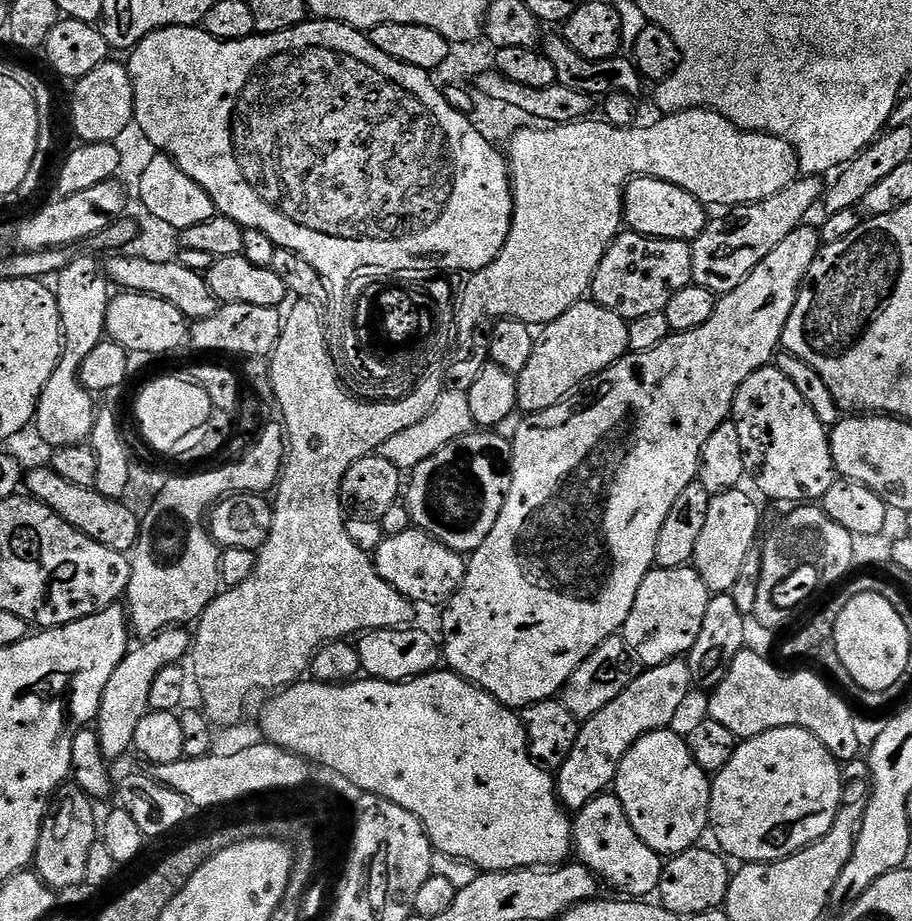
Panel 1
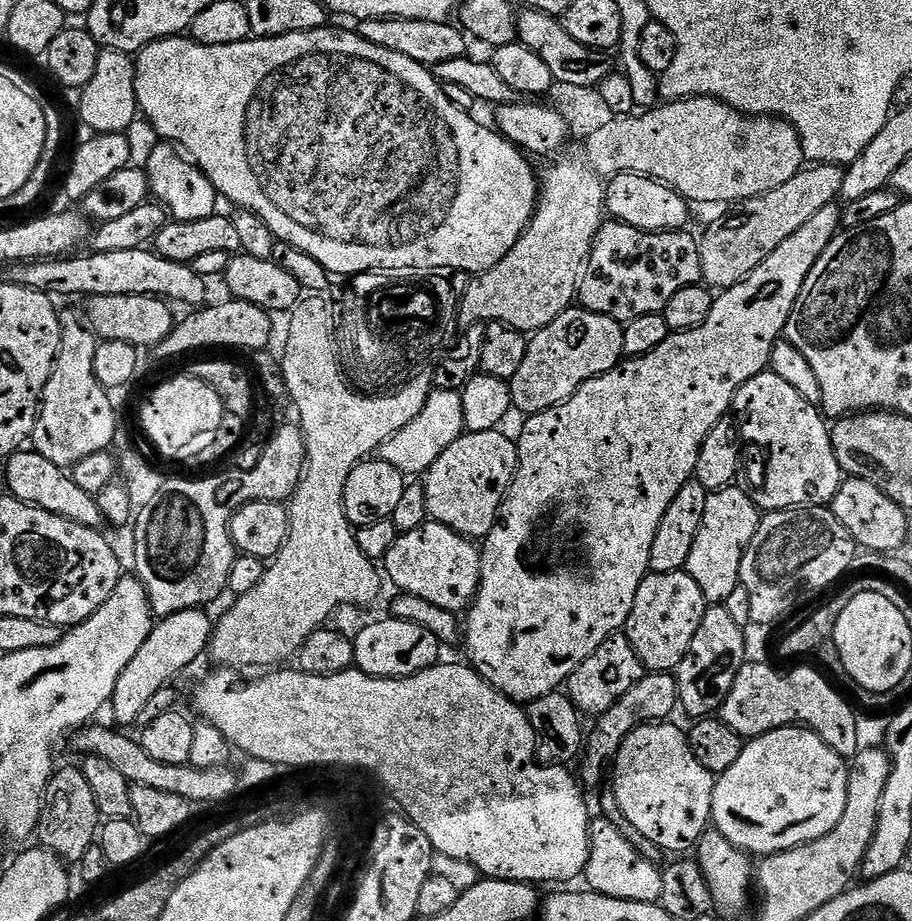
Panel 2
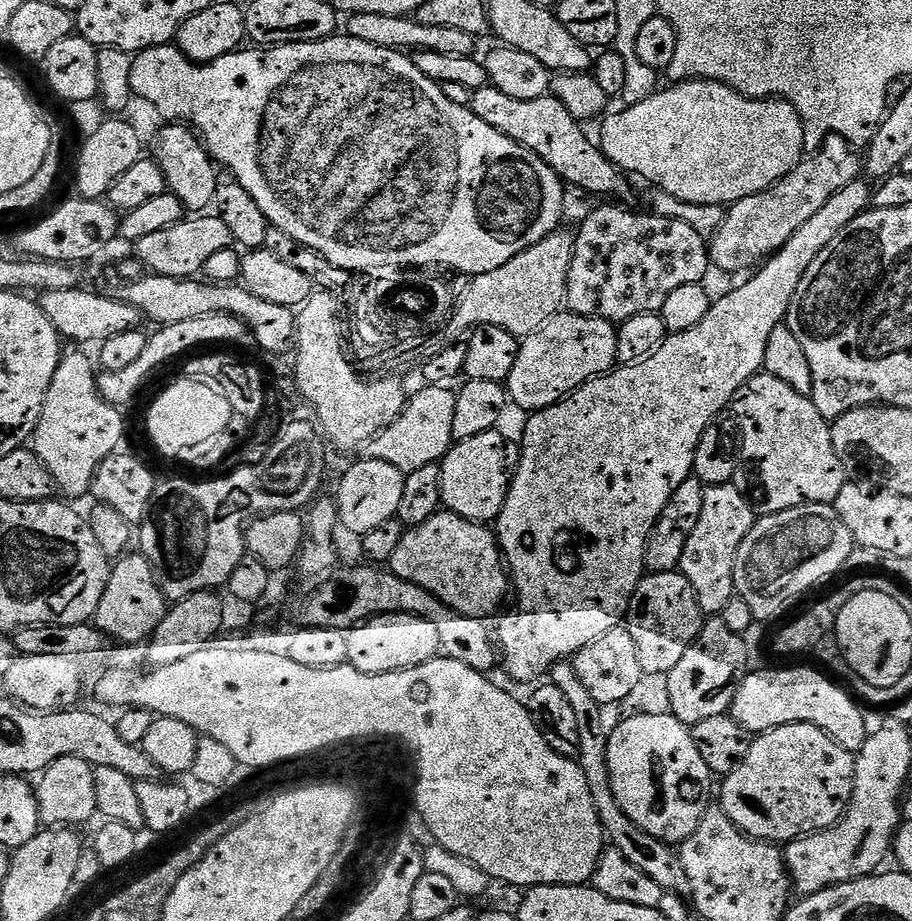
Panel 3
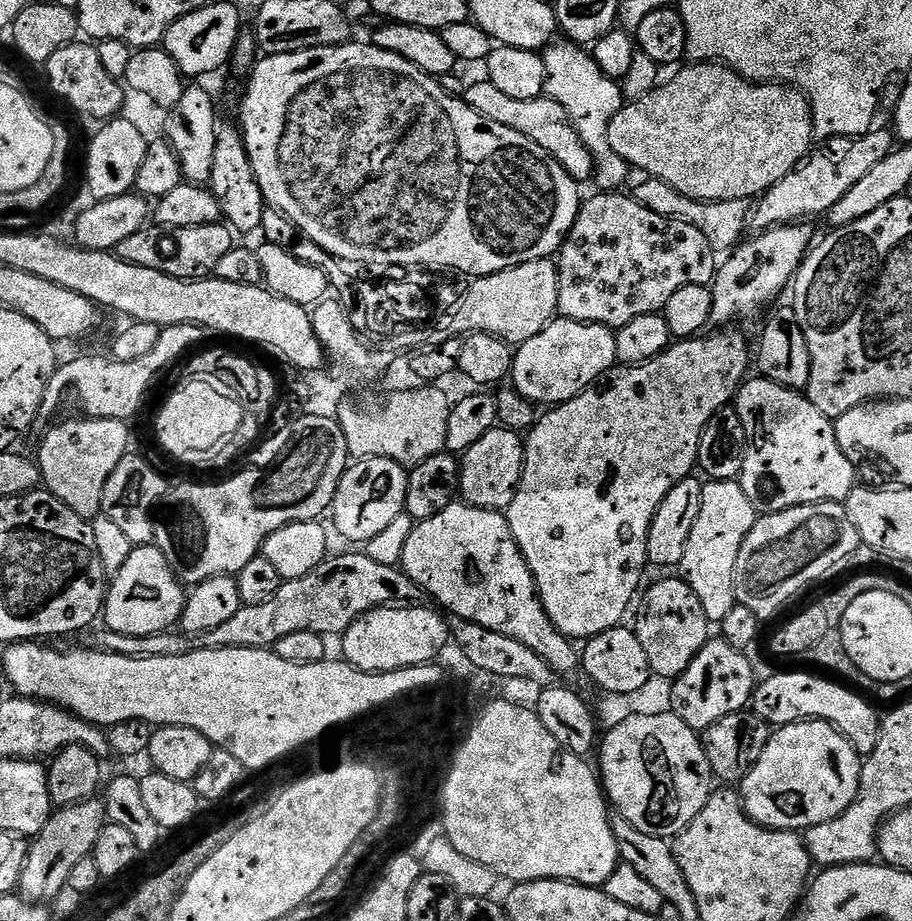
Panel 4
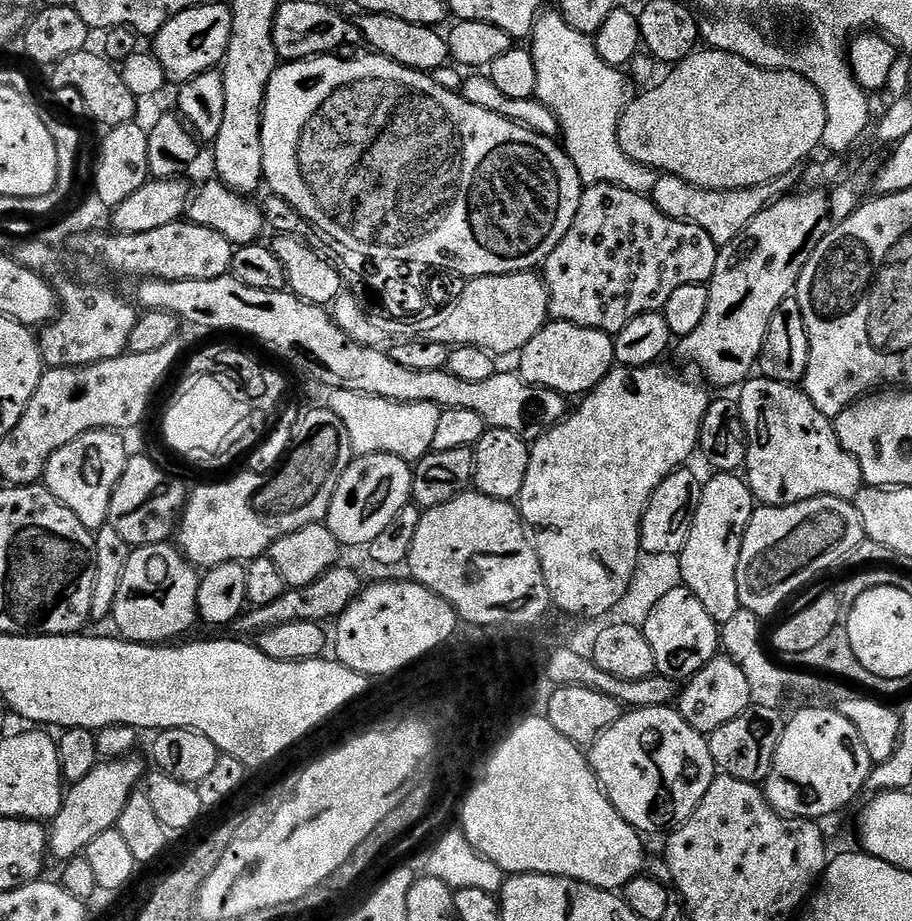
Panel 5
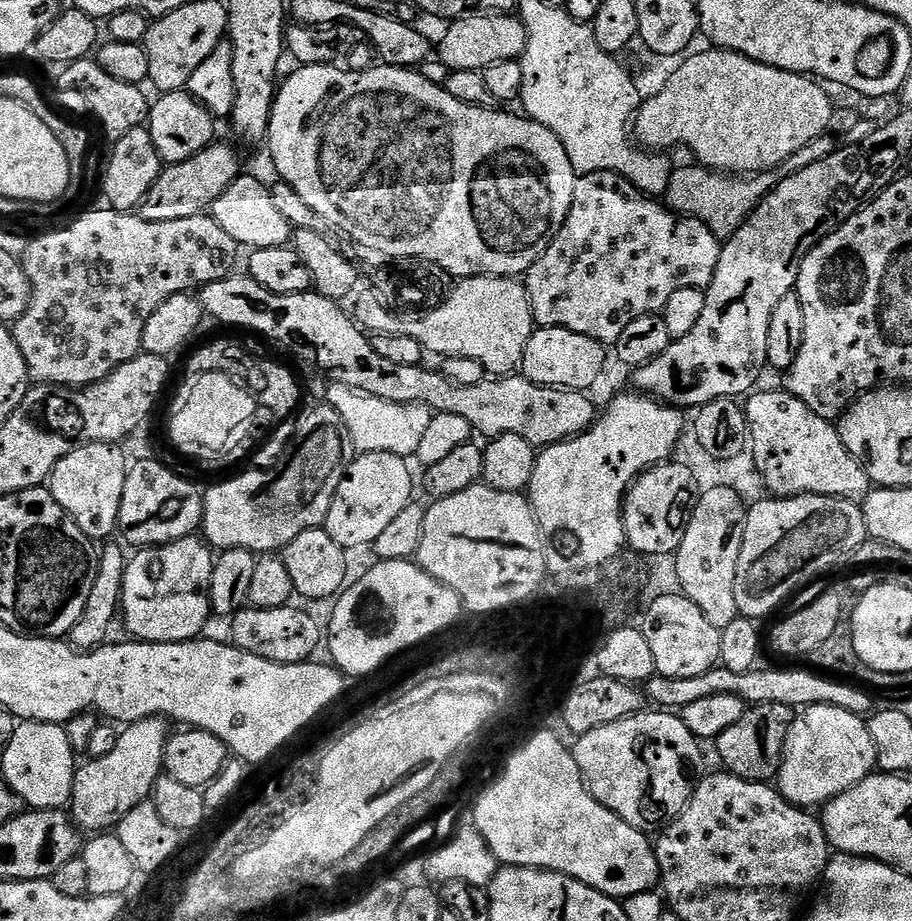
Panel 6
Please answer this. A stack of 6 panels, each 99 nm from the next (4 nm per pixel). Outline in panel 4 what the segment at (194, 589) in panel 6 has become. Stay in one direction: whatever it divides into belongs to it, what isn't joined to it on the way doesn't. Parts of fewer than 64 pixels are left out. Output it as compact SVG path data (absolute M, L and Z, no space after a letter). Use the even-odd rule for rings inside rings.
M152 544L133 547L130 558L121 568L115 569L106 588L106 599L102 609L107 631L127 636L148 636L167 632L184 613L186 588L172 567L166 562L162 550Z

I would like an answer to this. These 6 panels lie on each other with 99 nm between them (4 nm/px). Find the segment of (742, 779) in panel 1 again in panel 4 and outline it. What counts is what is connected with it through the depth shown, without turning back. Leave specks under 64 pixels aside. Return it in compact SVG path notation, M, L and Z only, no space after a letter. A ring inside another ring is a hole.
M799 720L797 724L786 724L777 727L775 731L773 731L772 737L768 739L766 750L762 750L762 758L758 758L758 762L750 770L750 774L746 774L746 778L739 785L738 791L741 800L744 801L744 807L748 809L749 816L751 816L760 827L781 828L787 832L807 830L819 824L830 822L834 818L838 818L850 805L852 805L854 798L858 794L861 767L862 758L854 750L854 746L850 746L848 739L845 738L833 724L828 724L825 720Z

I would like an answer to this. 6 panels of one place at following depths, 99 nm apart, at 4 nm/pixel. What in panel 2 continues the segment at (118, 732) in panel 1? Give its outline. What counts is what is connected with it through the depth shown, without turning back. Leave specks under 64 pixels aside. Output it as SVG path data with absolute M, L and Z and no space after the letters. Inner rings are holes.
M191 608L157 619L153 623L151 634L146 642L142 642L142 650L138 650L138 654L130 658L130 666L122 670L114 686L110 712L112 708L112 716L117 720L117 725L135 725L138 714L142 714L144 707L150 703L150 698L154 698L158 690L169 687L179 672L186 671L203 652L205 655L209 651L214 620L206 613L204 608Z

